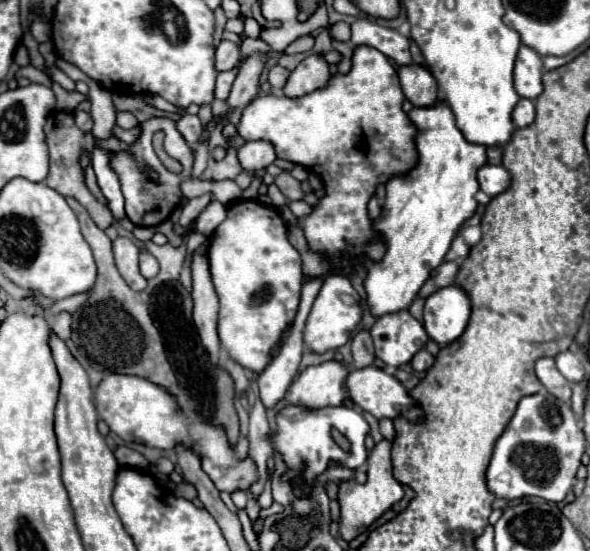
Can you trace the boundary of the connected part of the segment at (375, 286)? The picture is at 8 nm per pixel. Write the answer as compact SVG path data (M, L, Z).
M436 103L426 109L414 107L408 111L408 119L416 127L414 143L418 161L408 173L394 175L386 181L382 215L372 223L372 229L376 231L372 241L378 241L380 237L386 253L380 261L364 259L362 263L366 269L366 303L376 319L408 309L418 289L444 261L460 225L472 217L478 205L474 199L478 191L476 171L486 165L486 149L464 139L448 105Z

